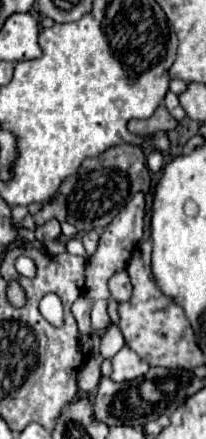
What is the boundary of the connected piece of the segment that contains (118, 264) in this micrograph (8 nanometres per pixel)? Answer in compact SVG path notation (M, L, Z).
M135 194L127 206L123 208L123 212L119 212L111 224L103 230L99 244L97 244L97 252L87 258L87 270L85 270L85 288L87 288L87 296L93 300L93 310L91 310L91 322L97 334L105 334L107 326L109 326L109 314L107 314L107 298L109 298L109 288L107 288L107 280L123 270L131 258L133 248L137 246L137 242L143 236L143 222L145 222L145 196L143 194Z

